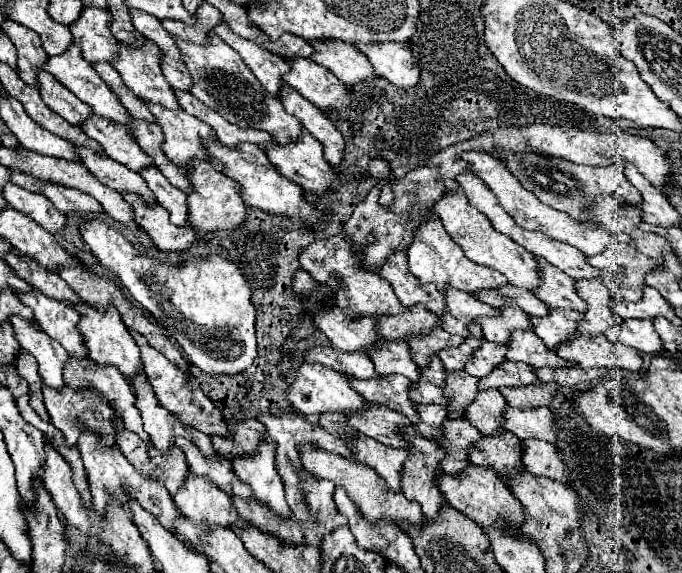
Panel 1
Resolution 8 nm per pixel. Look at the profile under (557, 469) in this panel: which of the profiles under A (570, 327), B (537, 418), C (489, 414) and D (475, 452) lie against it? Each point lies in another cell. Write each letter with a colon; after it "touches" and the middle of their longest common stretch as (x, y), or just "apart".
A: apart
B: touches (538, 439)
C: apart
D: touches (521, 454)

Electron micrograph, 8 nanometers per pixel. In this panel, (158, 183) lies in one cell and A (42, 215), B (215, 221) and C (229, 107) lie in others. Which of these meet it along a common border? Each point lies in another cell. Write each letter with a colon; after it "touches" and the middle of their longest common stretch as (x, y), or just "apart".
A: apart
B: touches (186, 204)
C: apart

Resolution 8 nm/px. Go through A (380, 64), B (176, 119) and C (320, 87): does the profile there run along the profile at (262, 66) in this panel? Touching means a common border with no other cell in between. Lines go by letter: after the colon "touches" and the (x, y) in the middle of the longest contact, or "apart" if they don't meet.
A: apart
B: apart
C: touches (285, 72)

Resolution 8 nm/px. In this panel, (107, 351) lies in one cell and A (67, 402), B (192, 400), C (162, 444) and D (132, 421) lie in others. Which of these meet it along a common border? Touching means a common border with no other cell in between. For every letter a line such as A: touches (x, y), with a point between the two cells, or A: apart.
A: apart
B: touches (137, 347)
C: touches (136, 374)
D: touches (109, 365)

